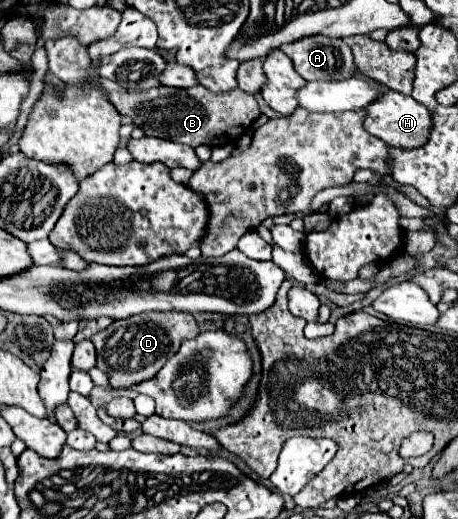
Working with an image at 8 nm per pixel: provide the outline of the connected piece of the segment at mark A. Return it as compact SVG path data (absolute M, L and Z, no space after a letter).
M309 36L305 40L297 40L291 44L281 46L281 50L291 58L295 64L295 70L309 82L309 80L347 80L353 78L353 72L357 70L353 62L351 48L341 38L327 38L327 36Z

